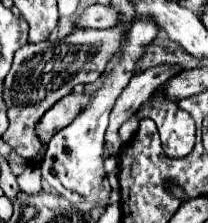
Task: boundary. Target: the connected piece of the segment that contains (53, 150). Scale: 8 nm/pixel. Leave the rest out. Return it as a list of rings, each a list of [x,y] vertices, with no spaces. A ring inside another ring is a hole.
[[[136,17],[134,27],[128,33],[128,39],[124,41],[122,47],[122,61],[110,71],[108,79],[104,85],[94,93],[92,103],[72,121],[68,127],[60,129],[48,143],[46,157],[40,165],[42,177],[48,185],[52,185],[64,199],[70,203],[78,203],[78,195],[86,199],[88,203],[102,203],[108,201],[110,197],[110,185],[104,173],[104,159],[102,159],[102,143],[104,143],[104,133],[108,127],[108,115],[122,93],[122,89],[128,85],[132,73],[134,73],[134,61],[142,55],[142,49],[156,37],[156,23],[150,17]]]

